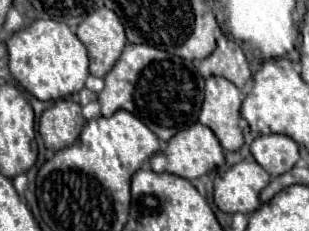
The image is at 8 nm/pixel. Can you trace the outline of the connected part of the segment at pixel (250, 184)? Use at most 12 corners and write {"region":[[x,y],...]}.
{"region":[[242,160],[214,180],[226,214],[252,214],[270,180],[258,162]]}

